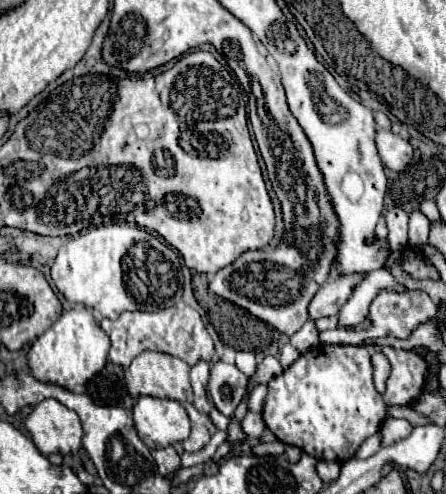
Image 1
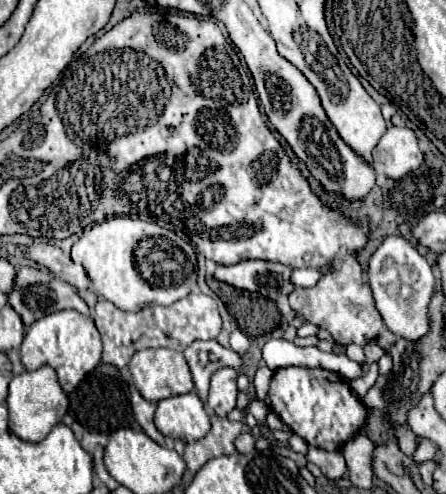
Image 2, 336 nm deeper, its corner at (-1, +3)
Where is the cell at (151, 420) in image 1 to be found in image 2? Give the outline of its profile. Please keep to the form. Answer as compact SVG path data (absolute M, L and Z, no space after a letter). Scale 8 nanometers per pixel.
M190 392L160 400L154 424L166 438L196 442L208 432L210 418L204 412L204 404L198 394Z

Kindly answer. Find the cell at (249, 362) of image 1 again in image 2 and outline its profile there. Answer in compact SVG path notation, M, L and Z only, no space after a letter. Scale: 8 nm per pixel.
M234 330L234 332L230 334L230 348L232 348L238 356L244 356L244 354L248 352L248 348L250 348L248 336L242 334L240 330Z

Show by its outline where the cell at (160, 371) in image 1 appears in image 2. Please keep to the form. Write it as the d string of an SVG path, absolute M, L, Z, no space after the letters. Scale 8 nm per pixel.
M148 348L148 350L136 352L128 364L128 370L132 376L132 384L148 402L160 402L164 398L170 398L176 394L188 394L194 390L194 382L192 382L192 374L186 358L180 352L170 348Z

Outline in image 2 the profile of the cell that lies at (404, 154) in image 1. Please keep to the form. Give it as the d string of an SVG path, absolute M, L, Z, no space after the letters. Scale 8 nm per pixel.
M390 126L386 134L376 144L374 152L374 170L388 178L398 180L400 176L420 168L424 156L418 148L418 138L410 128Z

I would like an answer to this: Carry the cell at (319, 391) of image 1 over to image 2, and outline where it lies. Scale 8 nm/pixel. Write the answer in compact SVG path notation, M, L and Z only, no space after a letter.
M288 366L276 370L270 382L268 398L272 410L294 434L304 438L308 446L316 446L328 452L336 452L340 446L352 440L368 418L364 402L356 396L350 384L340 374L328 372L324 368Z

